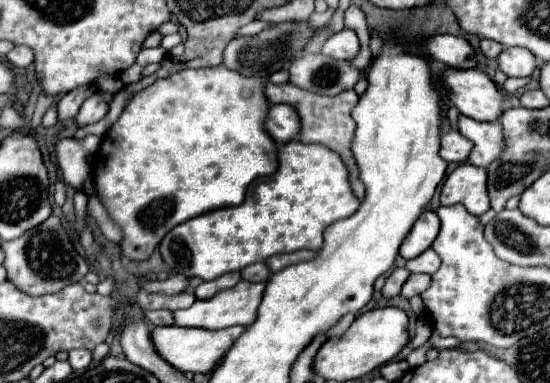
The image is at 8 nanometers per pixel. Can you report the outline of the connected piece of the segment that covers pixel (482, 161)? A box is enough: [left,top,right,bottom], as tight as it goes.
[458,115,504,167]

